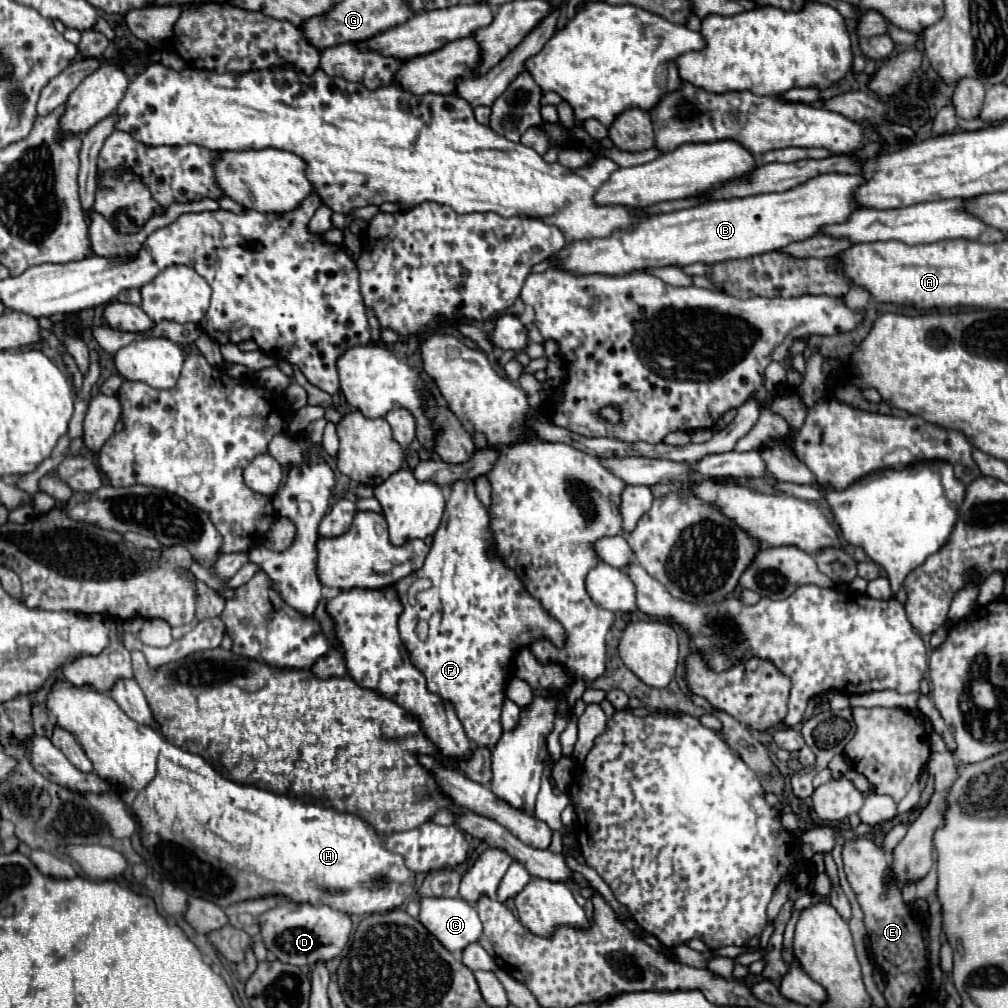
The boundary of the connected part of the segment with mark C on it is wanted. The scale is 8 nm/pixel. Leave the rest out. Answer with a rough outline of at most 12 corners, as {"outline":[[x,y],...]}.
{"outline":[[421,897],[419,921],[451,953],[483,931],[461,897]]}

